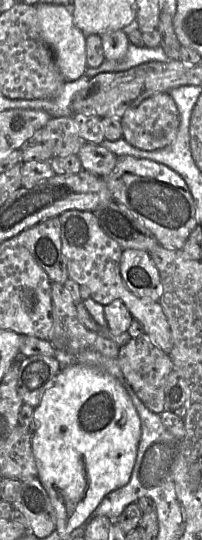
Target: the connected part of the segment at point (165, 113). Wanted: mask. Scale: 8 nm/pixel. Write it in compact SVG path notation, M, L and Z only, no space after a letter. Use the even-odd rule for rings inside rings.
M161 92L128 109L121 117L121 124L127 143L140 150L154 151L174 141L180 114L172 96Z

